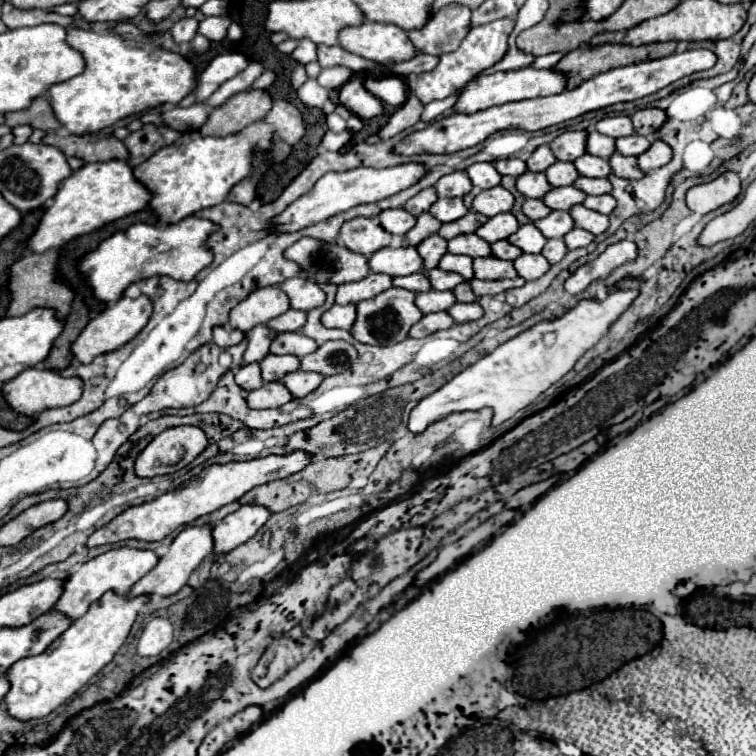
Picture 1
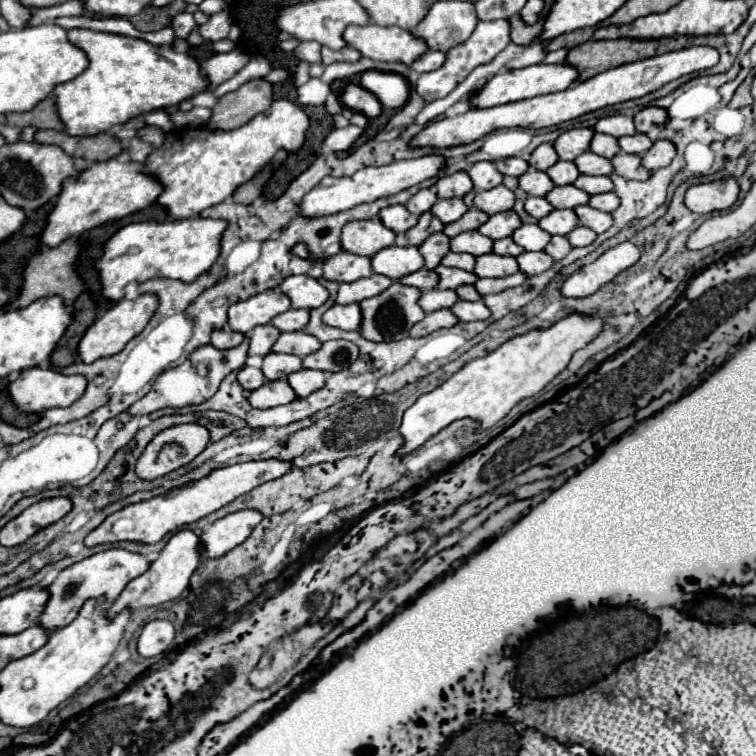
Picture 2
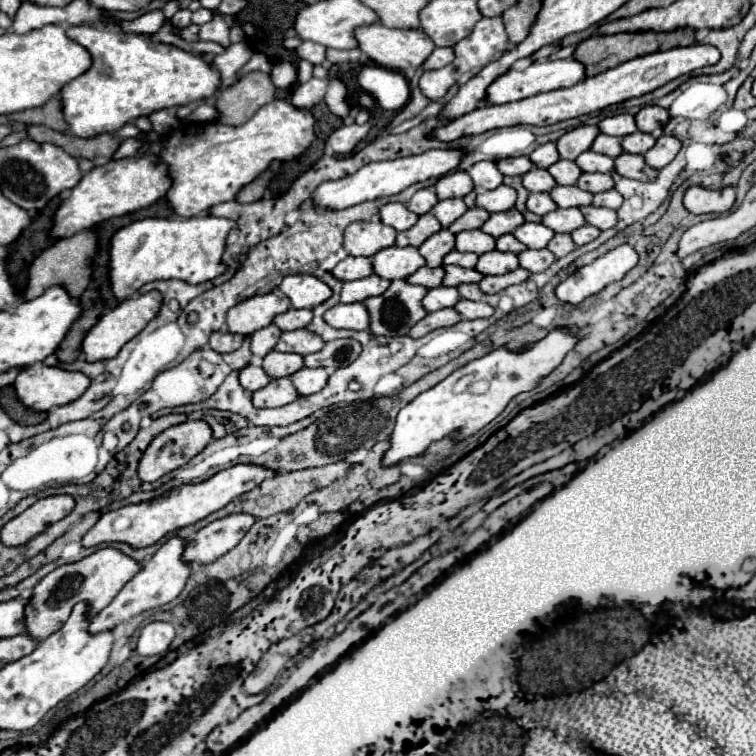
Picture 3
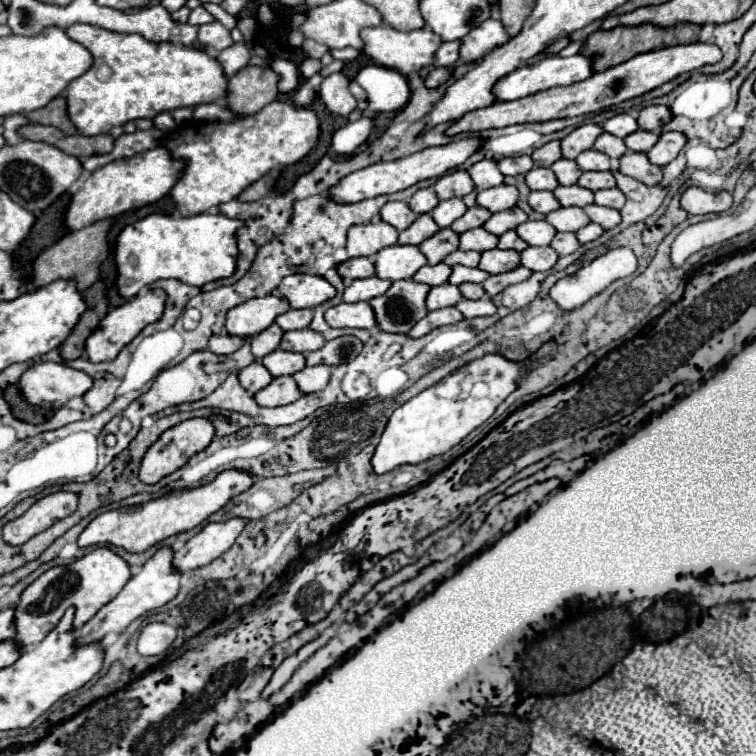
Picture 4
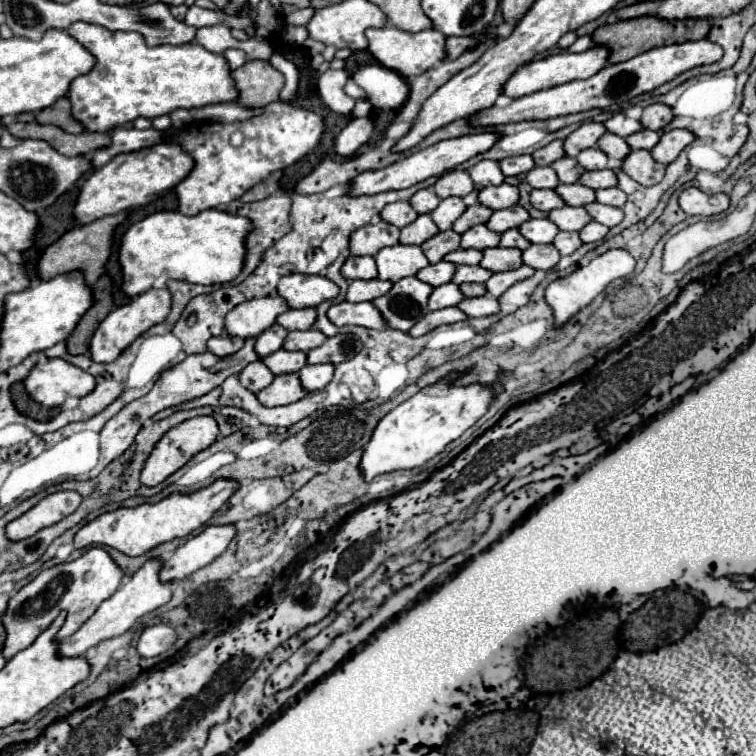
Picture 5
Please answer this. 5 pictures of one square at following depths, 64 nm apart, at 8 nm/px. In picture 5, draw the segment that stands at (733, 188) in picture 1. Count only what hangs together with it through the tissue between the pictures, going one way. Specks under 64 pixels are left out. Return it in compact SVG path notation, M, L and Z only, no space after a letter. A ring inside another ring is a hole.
M686 188L680 194L680 208L686 214L700 214L700 216L712 216L726 212L730 206L728 194L706 194L698 188Z

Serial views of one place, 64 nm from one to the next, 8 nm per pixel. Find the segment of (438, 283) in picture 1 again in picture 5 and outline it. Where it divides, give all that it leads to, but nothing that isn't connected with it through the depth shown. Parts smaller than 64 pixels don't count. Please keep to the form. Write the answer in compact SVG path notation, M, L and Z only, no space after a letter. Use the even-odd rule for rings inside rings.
M456 266L456 274L452 278L454 284L464 284L464 282L478 282L484 284L492 272L484 270L482 266Z

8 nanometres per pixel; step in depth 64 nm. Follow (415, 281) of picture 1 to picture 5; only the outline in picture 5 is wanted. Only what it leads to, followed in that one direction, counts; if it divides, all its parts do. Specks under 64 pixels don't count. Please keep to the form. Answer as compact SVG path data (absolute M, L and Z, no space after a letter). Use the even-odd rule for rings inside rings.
M442 260L438 264L428 264L426 268L422 268L416 274L416 278L422 280L422 282L426 282L426 284L430 284L430 286L442 286L442 284L446 284L446 282L452 280L454 272L456 272L456 266Z

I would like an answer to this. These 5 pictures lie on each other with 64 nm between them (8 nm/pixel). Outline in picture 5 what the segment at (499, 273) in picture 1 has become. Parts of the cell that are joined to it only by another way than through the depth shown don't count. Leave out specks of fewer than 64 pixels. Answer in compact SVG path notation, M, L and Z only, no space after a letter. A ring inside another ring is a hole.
M486 248L484 258L480 262L482 268L490 272L506 272L522 266L522 252L518 248Z

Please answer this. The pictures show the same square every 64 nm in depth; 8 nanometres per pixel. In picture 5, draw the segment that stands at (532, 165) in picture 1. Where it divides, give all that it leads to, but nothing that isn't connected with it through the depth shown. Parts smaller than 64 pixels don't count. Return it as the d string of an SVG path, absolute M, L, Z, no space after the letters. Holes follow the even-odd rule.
M554 140L554 142L550 142L548 146L544 146L544 148L540 148L540 150L536 150L536 152L532 154L536 166L550 166L552 162L560 160L562 156L564 156L562 140Z

